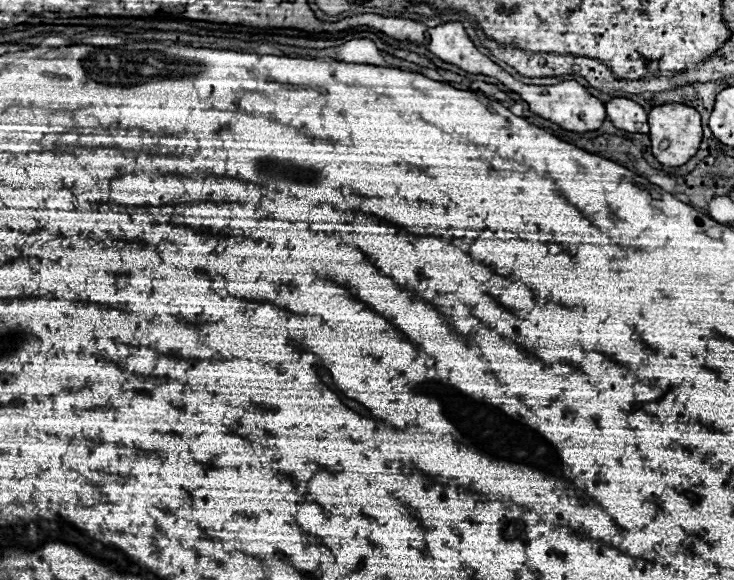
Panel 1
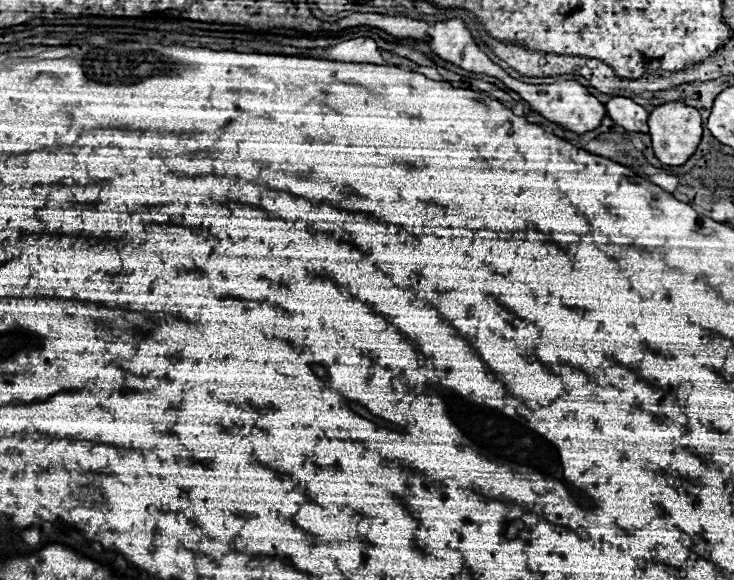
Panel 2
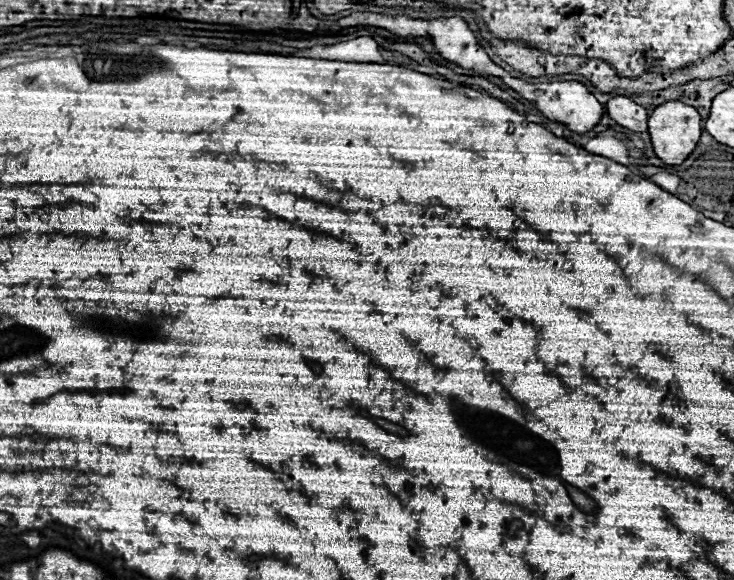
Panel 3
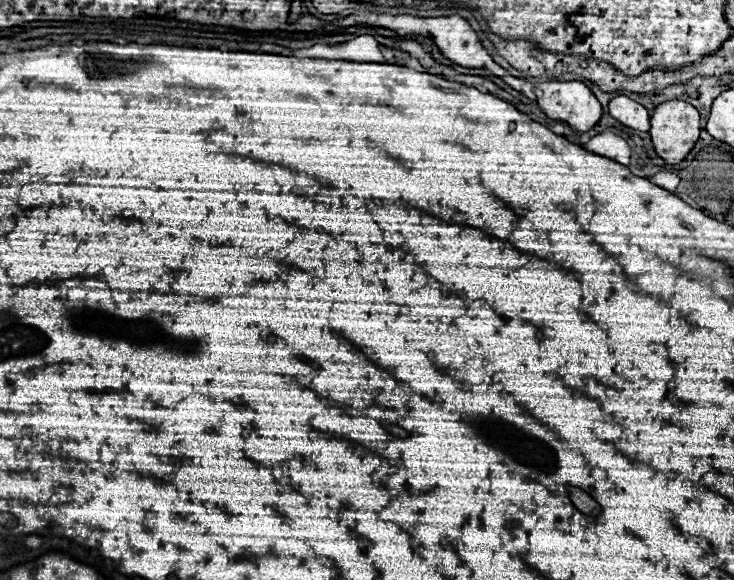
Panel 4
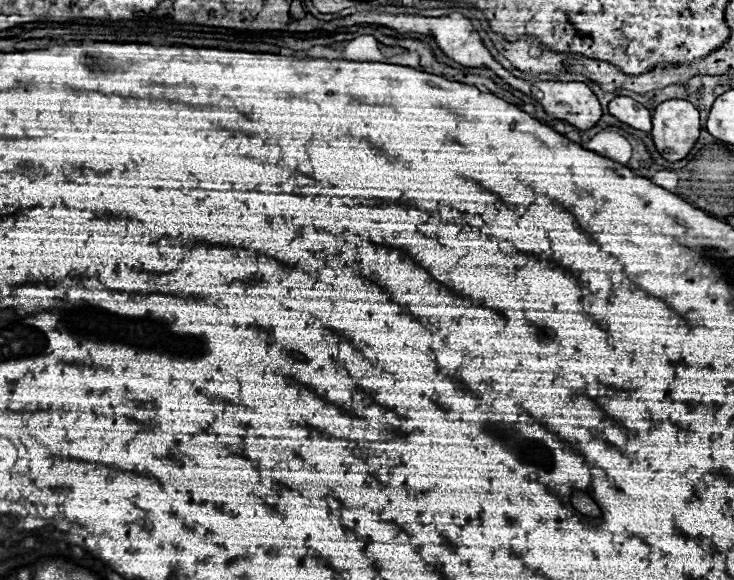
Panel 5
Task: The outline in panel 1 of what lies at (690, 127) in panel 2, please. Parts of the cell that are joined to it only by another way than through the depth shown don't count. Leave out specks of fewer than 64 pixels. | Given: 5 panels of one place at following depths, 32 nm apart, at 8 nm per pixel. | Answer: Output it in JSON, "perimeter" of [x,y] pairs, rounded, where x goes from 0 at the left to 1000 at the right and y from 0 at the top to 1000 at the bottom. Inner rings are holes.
{"perimeter":[[[905,179],[905,183],[894,183],[886,190],[883,197],[883,217],[886,217],[886,241],[888,241],[888,262],[896,272],[896,279],[902,279],[905,286],[929,286],[935,283],[951,259],[954,245],[956,245],[956,214],[954,214],[954,197],[935,183],[935,179]],[[902,241],[910,241],[913,252],[910,255],[899,255]]]}

